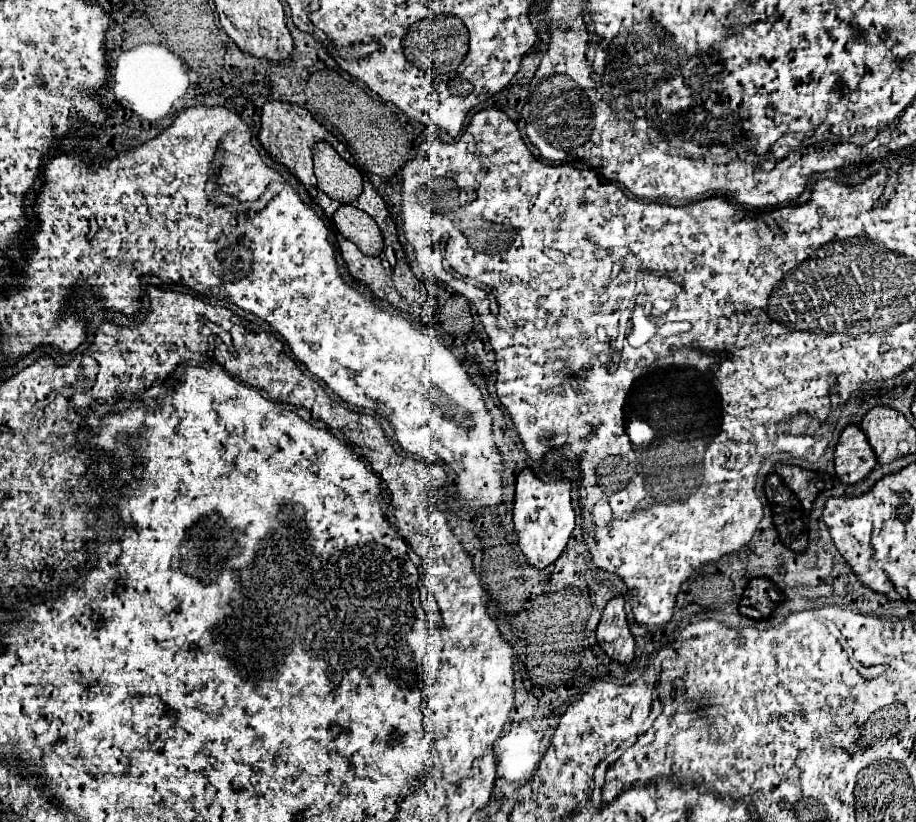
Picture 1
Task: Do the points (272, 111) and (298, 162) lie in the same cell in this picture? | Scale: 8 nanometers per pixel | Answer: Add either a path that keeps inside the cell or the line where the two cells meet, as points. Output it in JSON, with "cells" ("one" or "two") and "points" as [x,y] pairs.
{"cells":"one","points":[[289,126]]}

